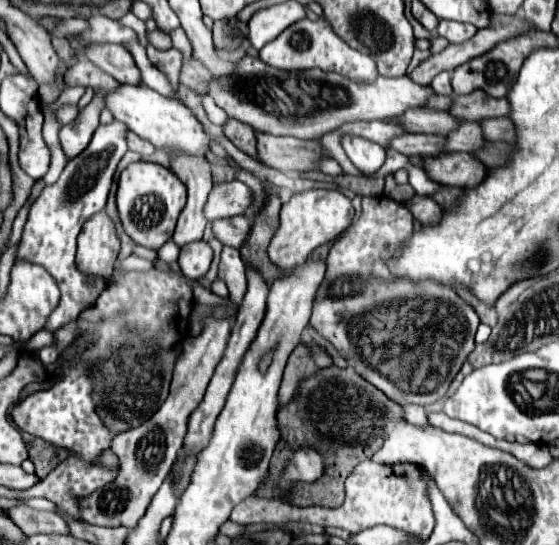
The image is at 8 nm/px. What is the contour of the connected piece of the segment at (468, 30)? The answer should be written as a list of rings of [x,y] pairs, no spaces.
[[[440,20],[436,32],[442,38],[446,38],[448,42],[452,42],[452,44],[462,44],[462,42],[470,40],[478,32],[478,28],[472,26],[472,24],[462,24],[462,22],[452,22],[452,20]]]

